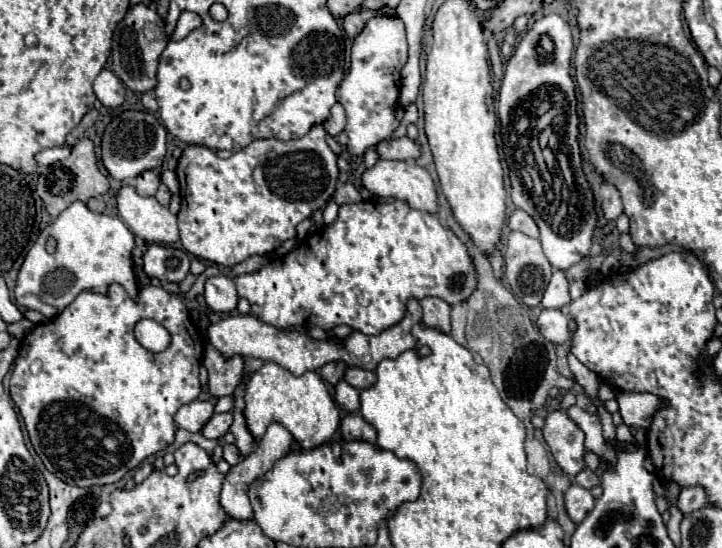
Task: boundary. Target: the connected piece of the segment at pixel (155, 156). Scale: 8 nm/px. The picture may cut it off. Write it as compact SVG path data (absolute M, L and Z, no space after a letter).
M126 110L116 116L104 130L102 162L114 180L136 178L144 170L156 170L166 156L166 128L150 112Z

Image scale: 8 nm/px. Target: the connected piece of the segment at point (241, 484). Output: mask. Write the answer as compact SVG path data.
M272 422L272 424L268 426L266 434L256 442L256 450L254 450L250 456L246 456L242 462L238 462L236 466L230 468L230 472L228 472L226 478L224 478L224 488L222 488L220 493L220 504L222 504L222 508L226 510L226 514L228 514L230 518L236 518L236 520L252 520L250 500L248 500L248 496L246 496L248 484L250 484L252 480L256 480L258 476L262 476L264 472L268 472L268 468L272 468L272 464L274 464L282 454L286 454L286 452L292 448L292 442L294 442L292 434L290 434L282 424Z

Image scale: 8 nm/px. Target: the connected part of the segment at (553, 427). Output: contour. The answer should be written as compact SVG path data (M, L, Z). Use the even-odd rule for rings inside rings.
M554 410L546 416L542 428L544 440L556 460L556 464L570 476L576 476L584 464L584 432L568 420L564 410Z

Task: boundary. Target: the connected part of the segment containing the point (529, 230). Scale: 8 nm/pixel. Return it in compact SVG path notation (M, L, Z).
M514 210L512 216L508 218L508 228L510 230L518 230L518 232L524 232L532 238L538 238L540 236L540 230L536 226L536 222L532 220L532 216L528 216L524 210Z

